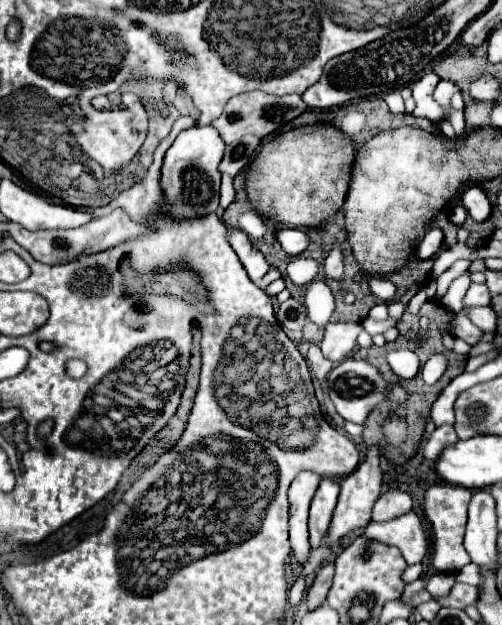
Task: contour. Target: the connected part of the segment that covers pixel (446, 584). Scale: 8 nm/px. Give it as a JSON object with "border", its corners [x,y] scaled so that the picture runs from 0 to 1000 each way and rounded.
{"border":[[[865,918],[865,922],[853,928],[849,944],[853,944],[865,957],[876,957],[876,954],[888,954],[900,938],[904,938],[904,922],[900,922],[900,918]]]}

